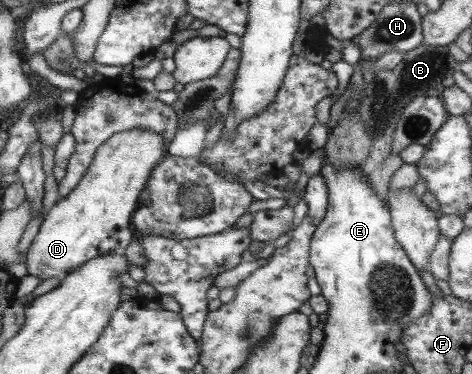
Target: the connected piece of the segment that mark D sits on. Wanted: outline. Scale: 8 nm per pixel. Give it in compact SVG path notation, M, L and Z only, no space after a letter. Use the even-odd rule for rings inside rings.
M132 130L113 135L100 147L94 164L68 197L59 201L47 213L38 234L25 255L27 273L41 281L62 278L68 269L110 251L123 252L134 238L130 217L136 201L154 168L167 153L164 138L148 130Z

